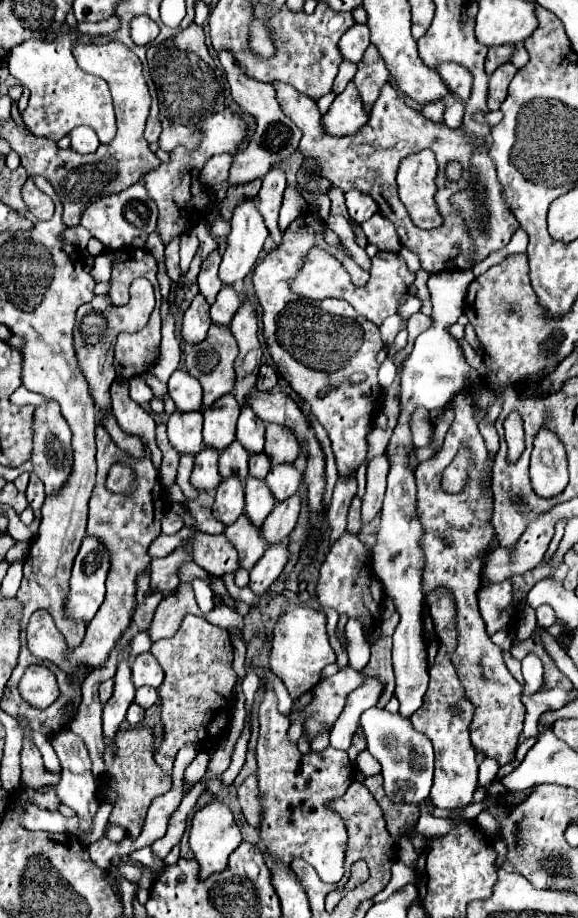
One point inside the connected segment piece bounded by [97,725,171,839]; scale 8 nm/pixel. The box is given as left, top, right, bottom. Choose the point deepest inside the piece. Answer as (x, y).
(133, 780)

